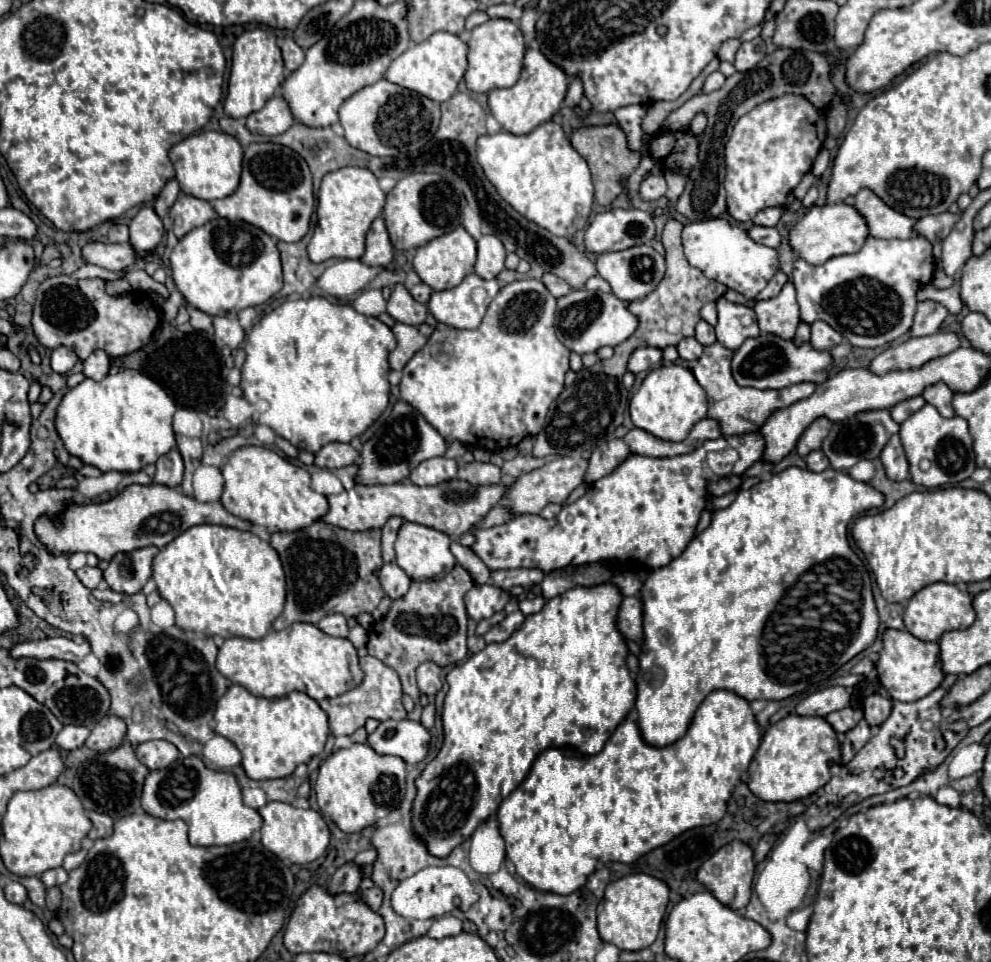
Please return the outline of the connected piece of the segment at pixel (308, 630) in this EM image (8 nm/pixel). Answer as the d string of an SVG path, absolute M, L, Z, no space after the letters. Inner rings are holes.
M294 623L288 629L270 631L266 637L262 637L258 641L242 639L242 637L230 637L224 641L224 645L218 651L216 667L232 683L238 683L238 685L246 687L252 695L266 697L266 699L284 697L292 691L302 691L302 693L310 695L312 699L322 701L328 697L344 695L346 691L350 691L350 689L358 687L358 683L362 683L362 669L360 669L354 645L348 639L330 637L330 635L322 633L316 625L310 625L310 623Z

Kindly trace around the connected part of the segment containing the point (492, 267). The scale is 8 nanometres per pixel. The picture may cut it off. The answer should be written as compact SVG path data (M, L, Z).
M482 235L478 241L478 259L474 273L482 279L494 279L504 269L506 249L502 241L494 235Z

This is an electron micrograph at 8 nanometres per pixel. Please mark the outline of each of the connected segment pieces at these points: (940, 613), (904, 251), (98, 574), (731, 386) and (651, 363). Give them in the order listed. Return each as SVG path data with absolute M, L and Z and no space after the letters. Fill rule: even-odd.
M932 583L920 589L906 605L904 613L904 625L906 631L910 631L914 637L922 641L936 641L942 633L952 629L966 629L974 623L974 609L972 609L972 597L966 589L952 585L952 583Z
M870 237L858 253L832 257L818 267L806 263L802 257L796 257L792 283L796 285L796 291L798 291L800 315L804 323L812 325L814 321L824 321L854 347L874 349L874 347L884 347L886 343L910 331L914 315L916 315L916 303L918 303L916 293L920 287L930 283L932 275L934 275L932 243L926 237L914 237L906 241Z
M86 565L86 567L78 569L76 575L78 575L78 579L80 579L88 589L96 589L98 583L102 581L102 571L100 571L100 567L88 567L88 565Z
M714 343L710 347L704 347L704 355L696 361L696 365L692 369L694 377L698 379L698 383L702 385L702 389L708 395L708 417L716 419L720 423L724 437L758 431L762 427L762 423L776 409L782 409L800 399L806 399L816 389L814 383L796 383L796 385L790 385L790 387L778 389L778 391L760 391L760 389L752 389L752 387L738 387L734 383L732 371L730 371L732 355L734 353L726 347L722 347L722 343Z
M640 347L630 355L626 369L630 373L638 375L642 371L648 371L648 369L660 365L660 363L662 363L662 351L660 349L656 349L656 347Z

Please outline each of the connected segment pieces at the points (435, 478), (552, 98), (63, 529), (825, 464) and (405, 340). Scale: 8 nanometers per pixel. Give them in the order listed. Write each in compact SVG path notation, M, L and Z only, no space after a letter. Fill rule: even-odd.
M434 457L434 459L422 461L410 473L410 481L416 485L436 485L440 481L448 481L448 479L456 477L456 469L458 469L458 465L454 459Z
M528 49L524 55L522 75L516 81L516 85L508 89L492 89L488 93L490 113L506 131L514 135L526 135L534 127L550 121L558 113L566 97L568 81L568 75L560 67L554 67L554 63L550 63L550 59L546 59L546 55L542 55L540 49Z
M130 485L116 497L104 503L90 503L90 505L70 505L60 523L52 523L48 517L40 517L34 525L36 535L52 553L94 553L98 559L110 561L116 553L134 551L140 547L156 545L158 549L166 547L172 539L176 539L182 531L202 525L226 525L242 531L252 531L252 523L234 517L228 513L220 503L198 503L194 497L182 495L174 487L166 485Z
M812 451L806 457L806 463L810 471L826 471L830 467L830 461L826 459L826 455L822 455L822 451Z
M396 323L392 327L398 345L396 349L390 353L388 361L390 361L390 369L394 371L402 371L402 367L412 359L412 355L426 343L428 333L430 331L426 325L422 327L412 327L412 325L404 325L404 323Z

